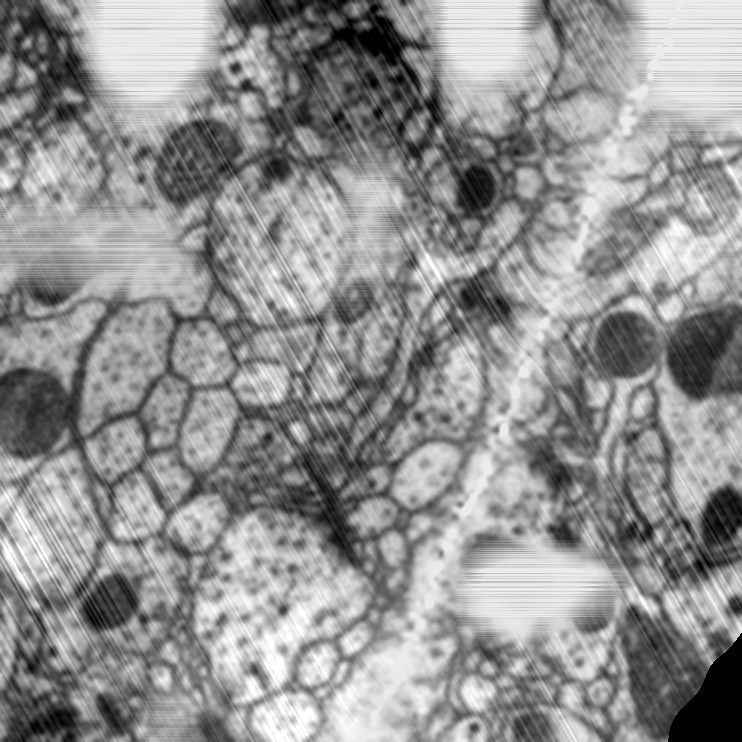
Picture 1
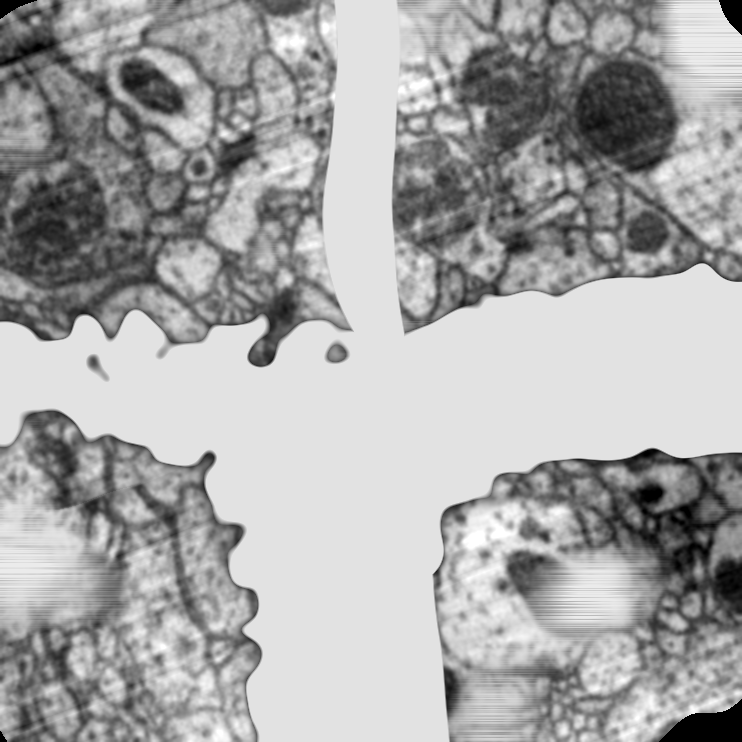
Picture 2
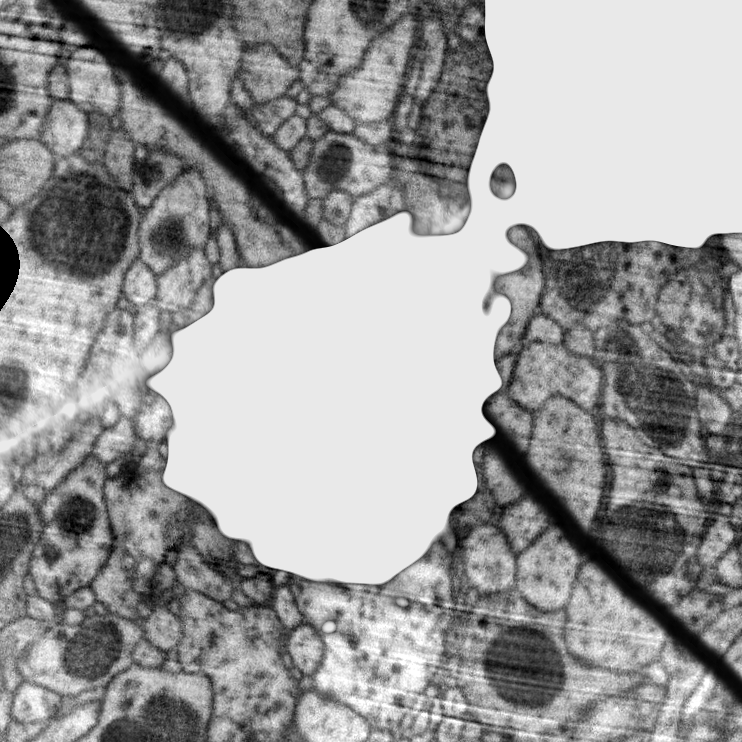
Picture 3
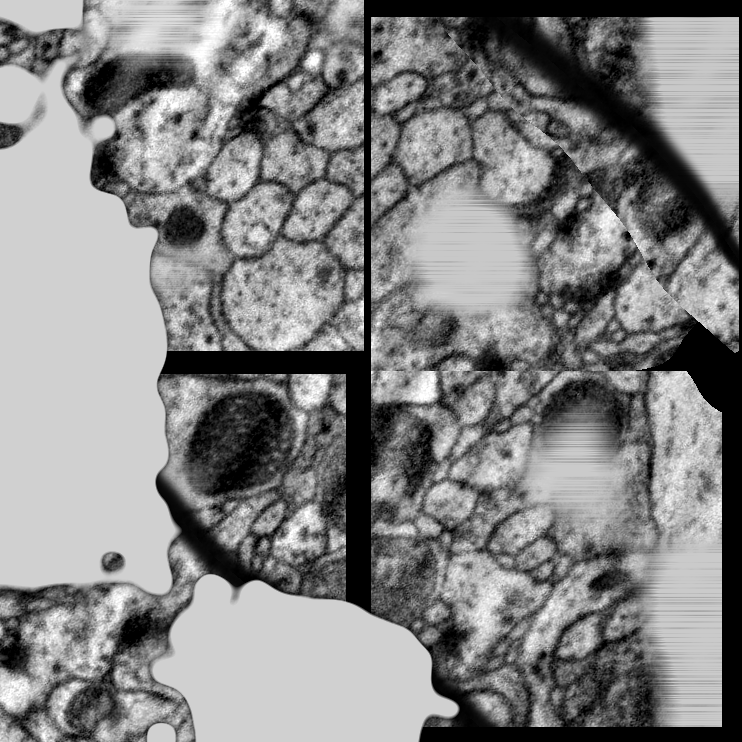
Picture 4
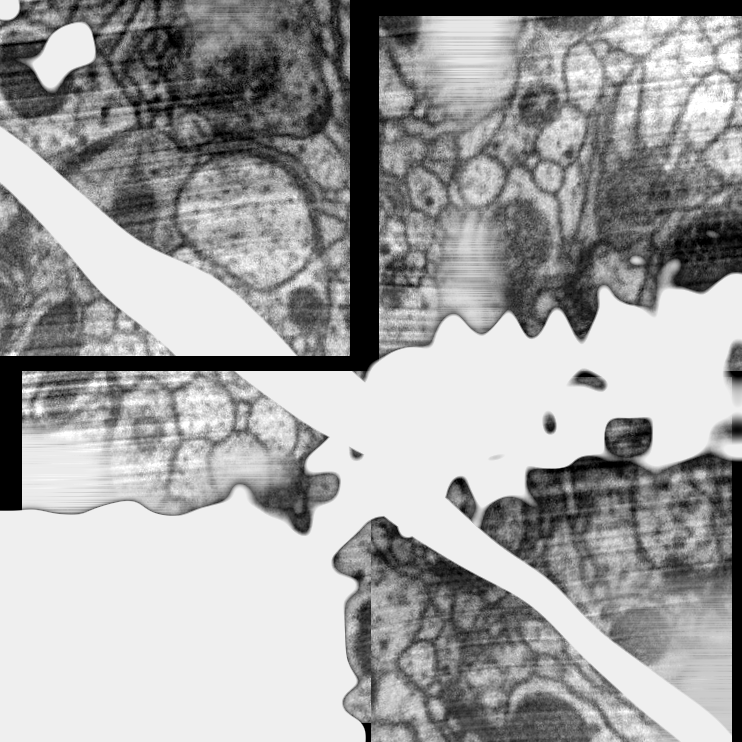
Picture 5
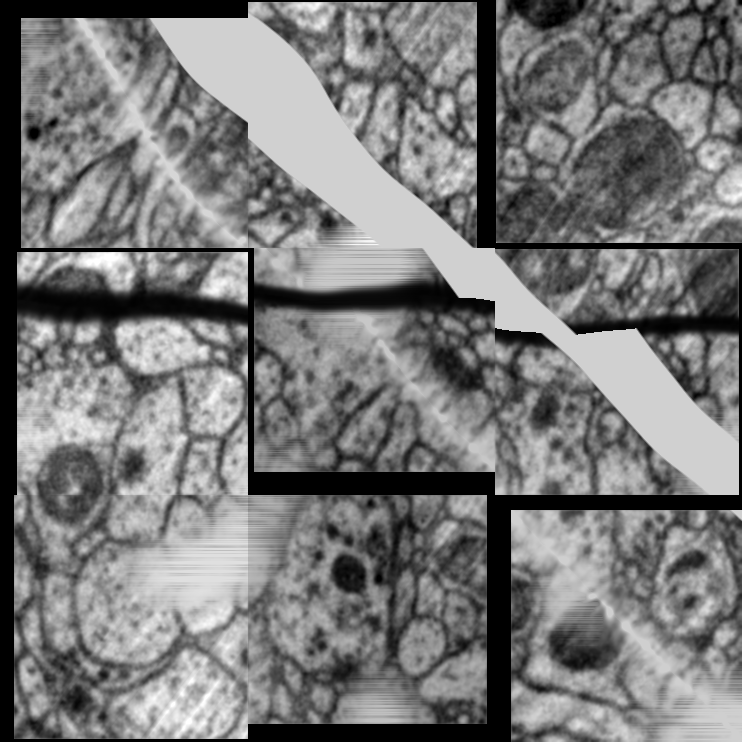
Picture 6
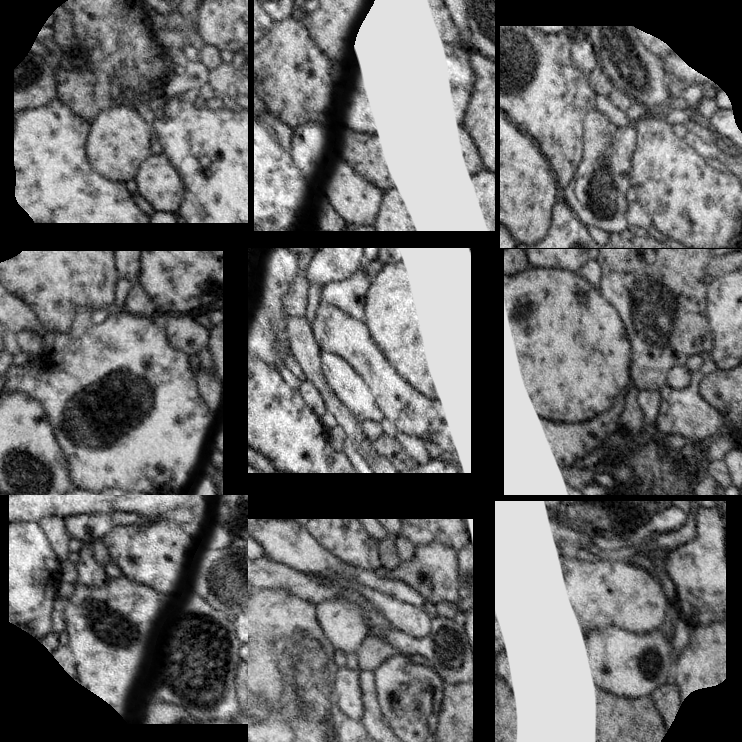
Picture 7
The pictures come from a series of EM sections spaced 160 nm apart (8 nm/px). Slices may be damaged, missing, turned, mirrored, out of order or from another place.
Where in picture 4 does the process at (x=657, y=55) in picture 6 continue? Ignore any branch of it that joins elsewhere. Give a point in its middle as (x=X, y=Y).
(x=471, y=404)

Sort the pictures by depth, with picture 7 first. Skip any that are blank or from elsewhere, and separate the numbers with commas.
7, 1, 3, 5, 2, 4, 6

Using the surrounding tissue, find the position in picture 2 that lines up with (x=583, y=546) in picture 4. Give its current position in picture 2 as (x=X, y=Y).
(x=216, y=82)

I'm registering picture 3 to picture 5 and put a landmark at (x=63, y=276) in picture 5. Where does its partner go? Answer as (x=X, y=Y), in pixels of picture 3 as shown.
(x=611, y=292)

